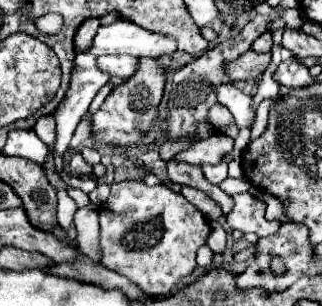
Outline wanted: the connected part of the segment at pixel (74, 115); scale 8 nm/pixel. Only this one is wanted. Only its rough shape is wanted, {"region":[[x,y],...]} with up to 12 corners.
{"region":[[76,54],[68,92],[54,112],[54,154],[108,80],[94,56]]}

